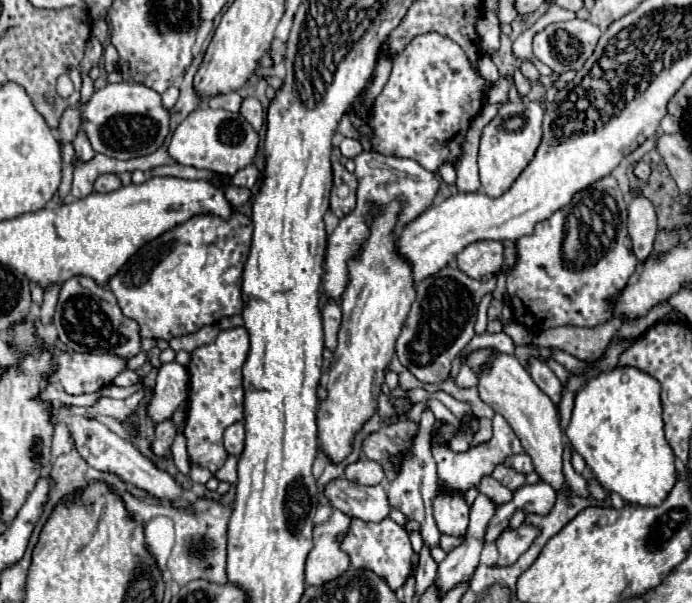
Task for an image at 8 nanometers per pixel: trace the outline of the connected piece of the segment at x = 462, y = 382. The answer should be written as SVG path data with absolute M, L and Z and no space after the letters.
M462 366L460 372L458 372L456 382L462 388L470 388L470 386L476 386L476 378L478 378L478 374L474 370L468 370L468 366Z

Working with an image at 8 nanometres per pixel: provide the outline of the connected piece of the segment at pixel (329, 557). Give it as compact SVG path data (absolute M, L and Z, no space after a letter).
M336 510L326 524L314 526L314 548L306 560L306 584L320 586L350 566L348 554L340 548L350 528L350 516Z

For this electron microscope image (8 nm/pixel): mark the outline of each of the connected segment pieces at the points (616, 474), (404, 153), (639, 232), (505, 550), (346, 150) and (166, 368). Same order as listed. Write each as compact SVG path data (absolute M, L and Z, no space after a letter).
M616 366L608 372L600 372L590 378L574 398L572 420L566 430L566 438L572 448L586 460L586 464L594 470L598 482L610 490L618 492L626 502L640 506L658 506L664 502L668 492L676 482L674 454L670 444L664 438L664 422L662 422L662 406L660 406L660 382L650 374L632 368L632 366Z
M436 32L416 36L392 62L390 78L384 90L378 94L376 104L370 112L368 124L374 130L374 136L370 138L372 148L384 156L416 160L422 168L430 172L436 172L436 168L444 162L454 164L462 154L462 142L470 120L482 110L484 88L484 78L474 72L472 64L464 58L464 52L456 42Z
M638 190L632 192L632 200L628 204L628 232L636 258L644 262L652 254L652 242L658 232L658 226L652 202L644 198Z
M522 524L518 530L504 530L496 540L500 552L500 560L496 564L510 566L512 562L516 562L520 554L524 554L528 546L534 542L536 534L538 534L536 526L528 526L528 524Z
M344 138L342 144L340 144L340 150L342 150L342 156L356 158L362 152L362 144L358 140L354 140L354 138Z
M162 364L158 370L154 394L148 402L148 414L156 424L164 418L172 418L174 410L188 398L188 380L188 370L182 364Z

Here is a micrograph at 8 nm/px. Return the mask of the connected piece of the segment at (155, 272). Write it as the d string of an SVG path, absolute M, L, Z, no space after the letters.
M234 212L226 222L218 216L194 216L174 230L158 236L142 246L120 270L108 280L110 290L118 298L118 306L124 316L140 324L142 338L164 338L192 334L200 326L218 322L224 316L236 316L242 312L242 268L246 264L252 242L252 220L240 212Z

